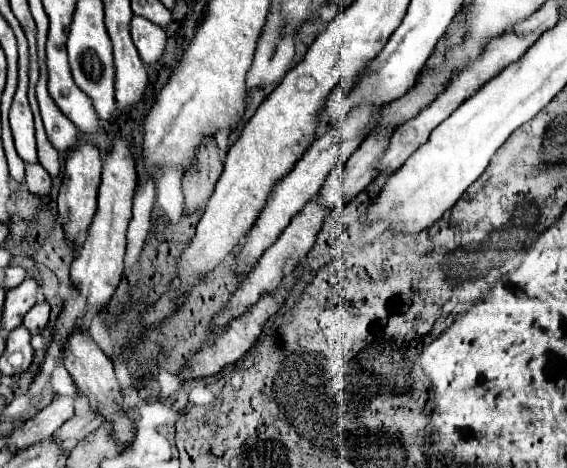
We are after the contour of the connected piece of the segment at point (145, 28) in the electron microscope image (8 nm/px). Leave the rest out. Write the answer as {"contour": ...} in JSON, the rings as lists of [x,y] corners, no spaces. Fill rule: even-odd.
{"contour":[[[135,16],[131,20],[131,36],[133,36],[137,52],[145,64],[153,64],[163,56],[167,36],[161,26],[155,26],[153,22],[149,22],[141,16]]]}

